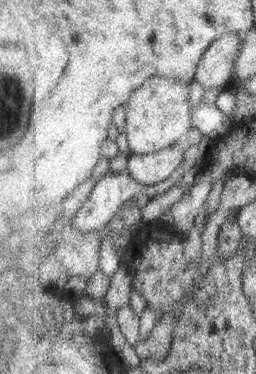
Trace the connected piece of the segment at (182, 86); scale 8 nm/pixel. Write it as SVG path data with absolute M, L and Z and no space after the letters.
M155 76L147 80L126 104L125 134L131 154L154 154L185 141L192 126L190 81Z

